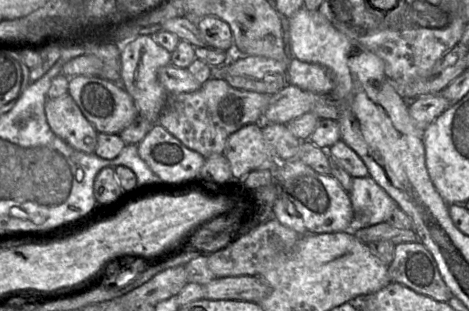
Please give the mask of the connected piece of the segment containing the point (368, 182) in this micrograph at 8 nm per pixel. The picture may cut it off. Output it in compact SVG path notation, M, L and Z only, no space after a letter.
M370 175L353 178L349 196L353 207L353 219L345 232L355 233L360 229L386 222L387 217L398 207Z

